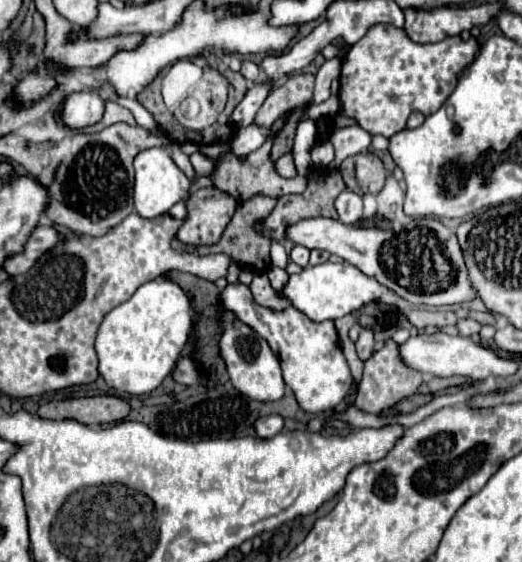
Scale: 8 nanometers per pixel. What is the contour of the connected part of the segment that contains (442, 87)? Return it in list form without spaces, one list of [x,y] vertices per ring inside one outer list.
[[[373,25],[363,39],[349,47],[341,67],[339,103],[341,115],[353,117],[369,135],[393,137],[405,127],[411,111],[435,113],[453,93],[457,75],[475,59],[477,41],[463,41],[459,35],[439,43],[419,45],[403,29],[393,25]]]

